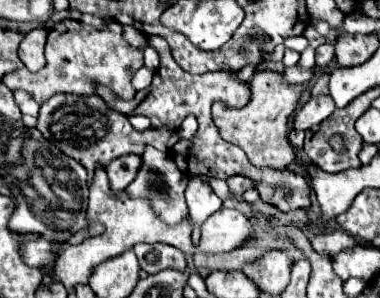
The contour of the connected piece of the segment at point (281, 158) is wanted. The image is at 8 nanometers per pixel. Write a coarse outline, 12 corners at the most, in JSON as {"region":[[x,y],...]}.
{"region":[[257,71],[241,109],[213,105],[221,137],[255,167],[287,169],[303,85]]}

